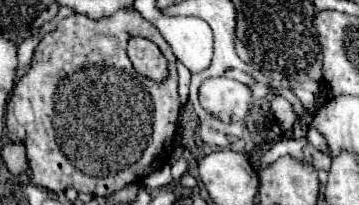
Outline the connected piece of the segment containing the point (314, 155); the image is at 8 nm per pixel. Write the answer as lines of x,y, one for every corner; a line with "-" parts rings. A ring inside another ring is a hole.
308,145
306,149
304,149
304,155
306,155
306,159
312,163
312,167
314,169
324,169
324,171
328,171
330,169
330,163
332,163
332,159
328,157
328,155
324,155
324,153
320,153
320,151
316,151
312,145

